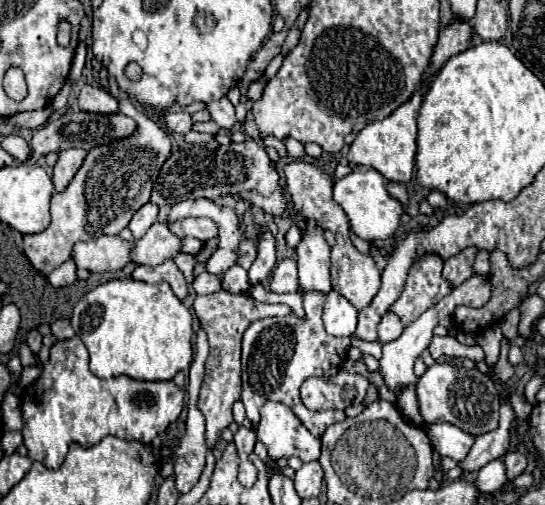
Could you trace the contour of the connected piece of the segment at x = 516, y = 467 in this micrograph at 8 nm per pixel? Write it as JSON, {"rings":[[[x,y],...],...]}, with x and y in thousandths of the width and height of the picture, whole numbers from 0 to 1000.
{"rings":[[[936,893],[936,897],[925,905],[925,921],[928,921],[932,949],[943,949],[943,945],[950,945],[954,937],[961,937],[961,929],[969,925],[969,909],[965,909],[965,901],[958,901],[958,897],[950,897],[950,893]]]}

